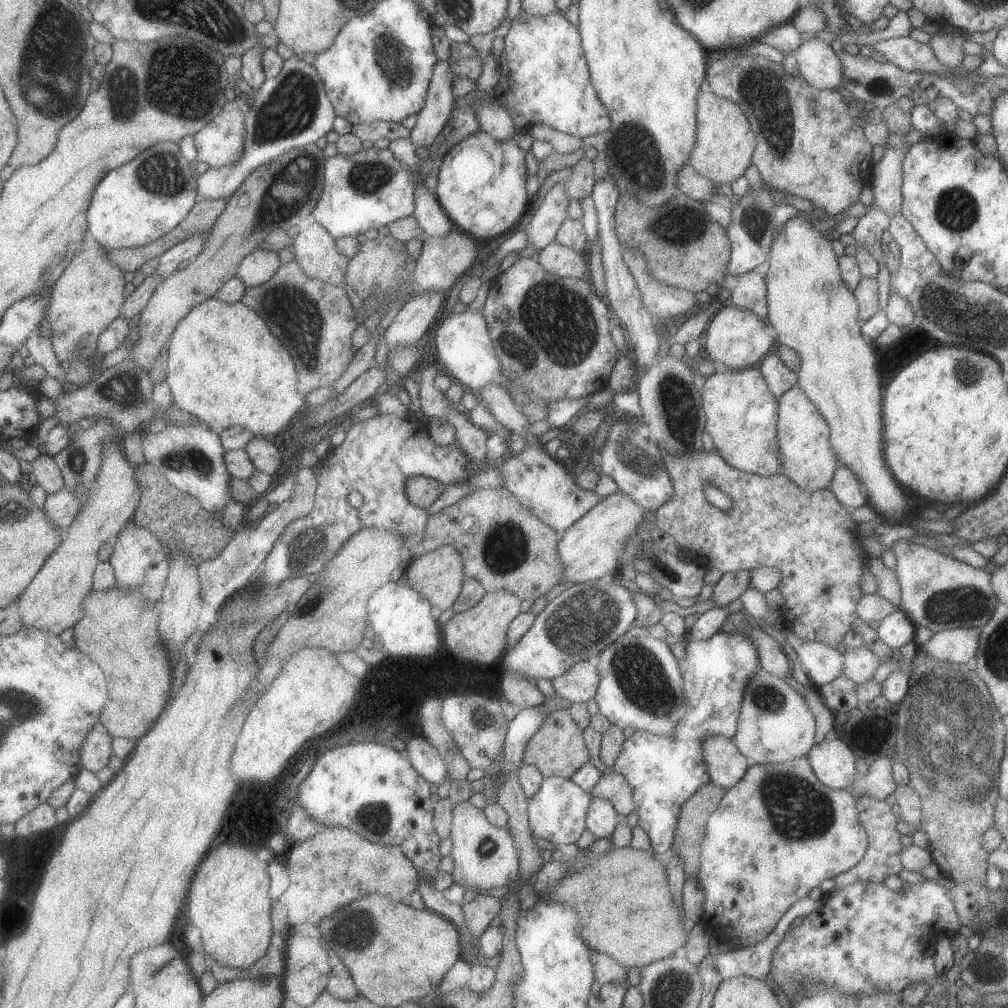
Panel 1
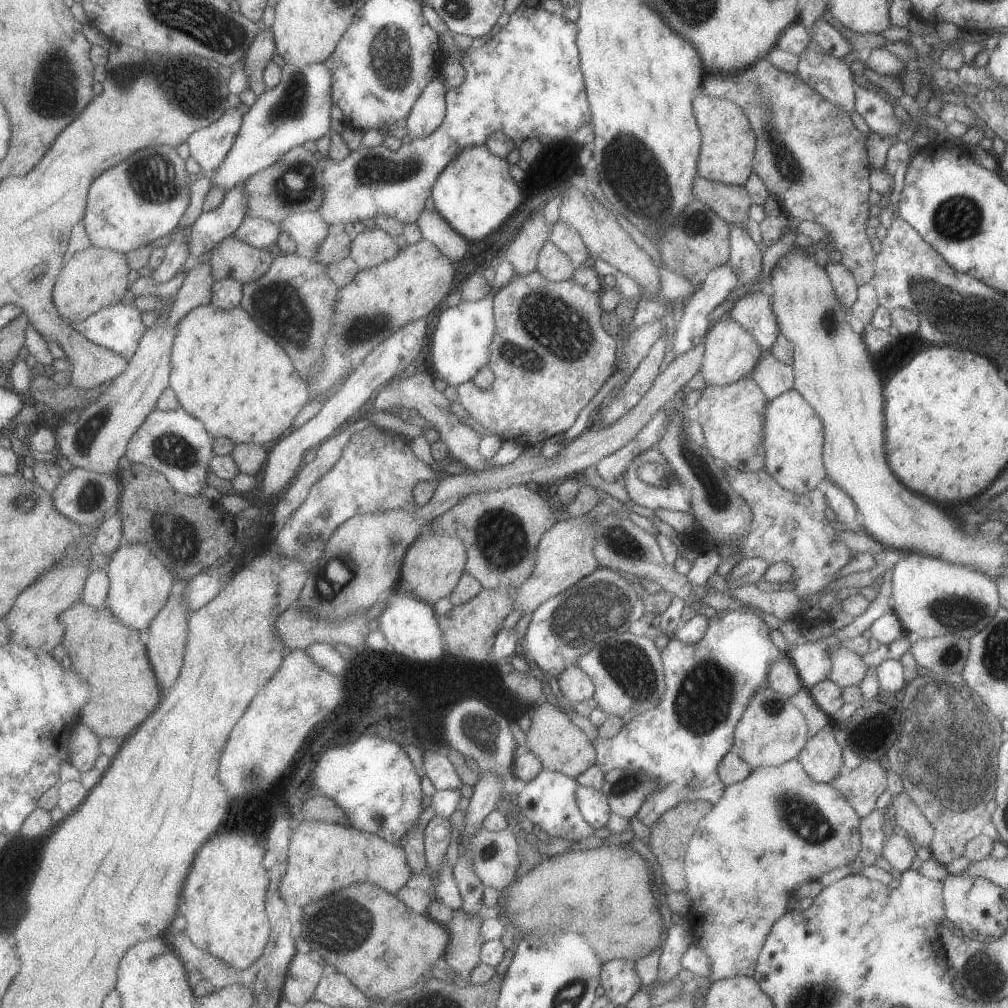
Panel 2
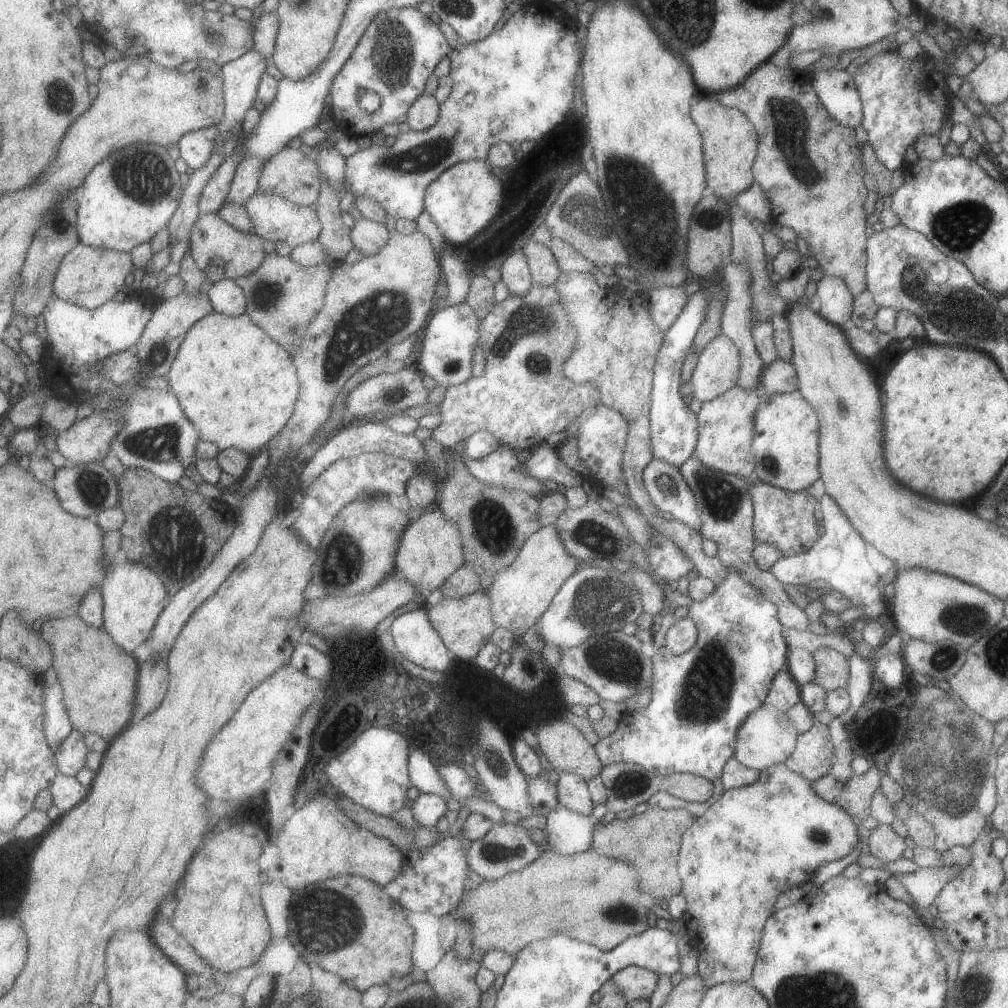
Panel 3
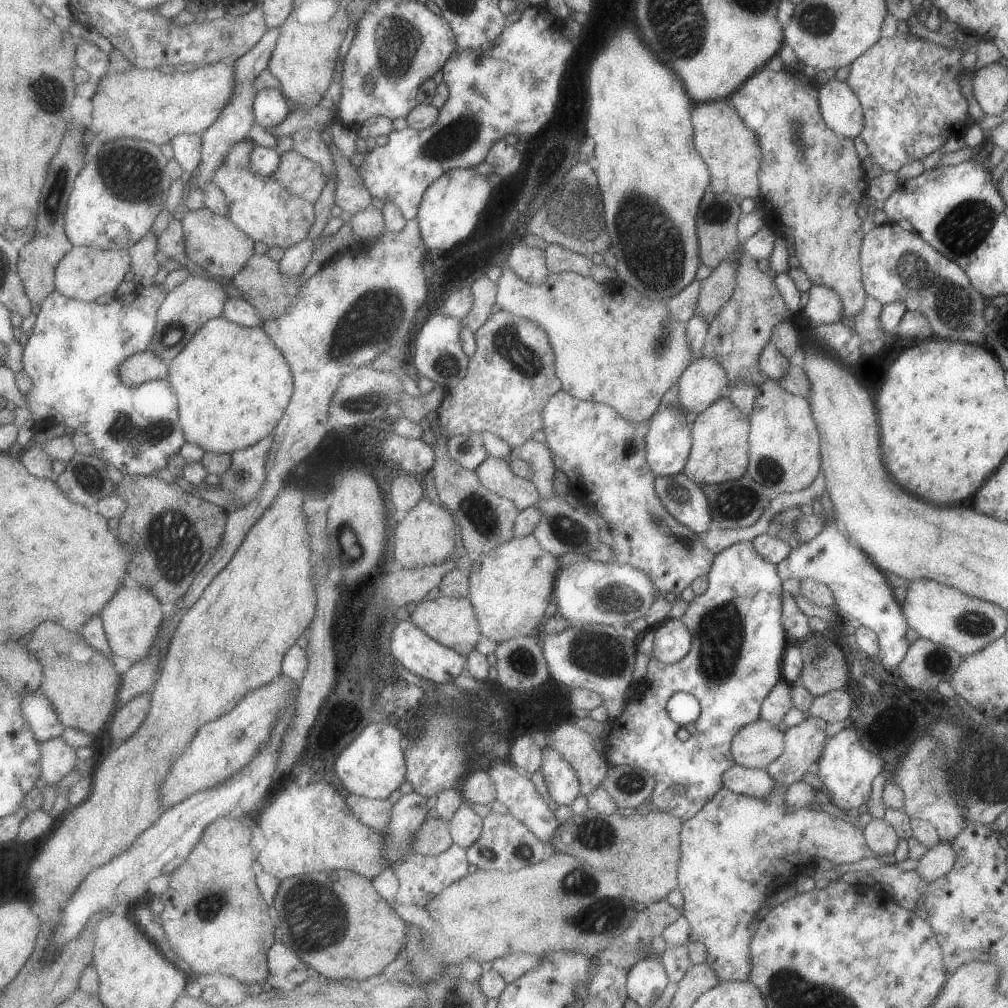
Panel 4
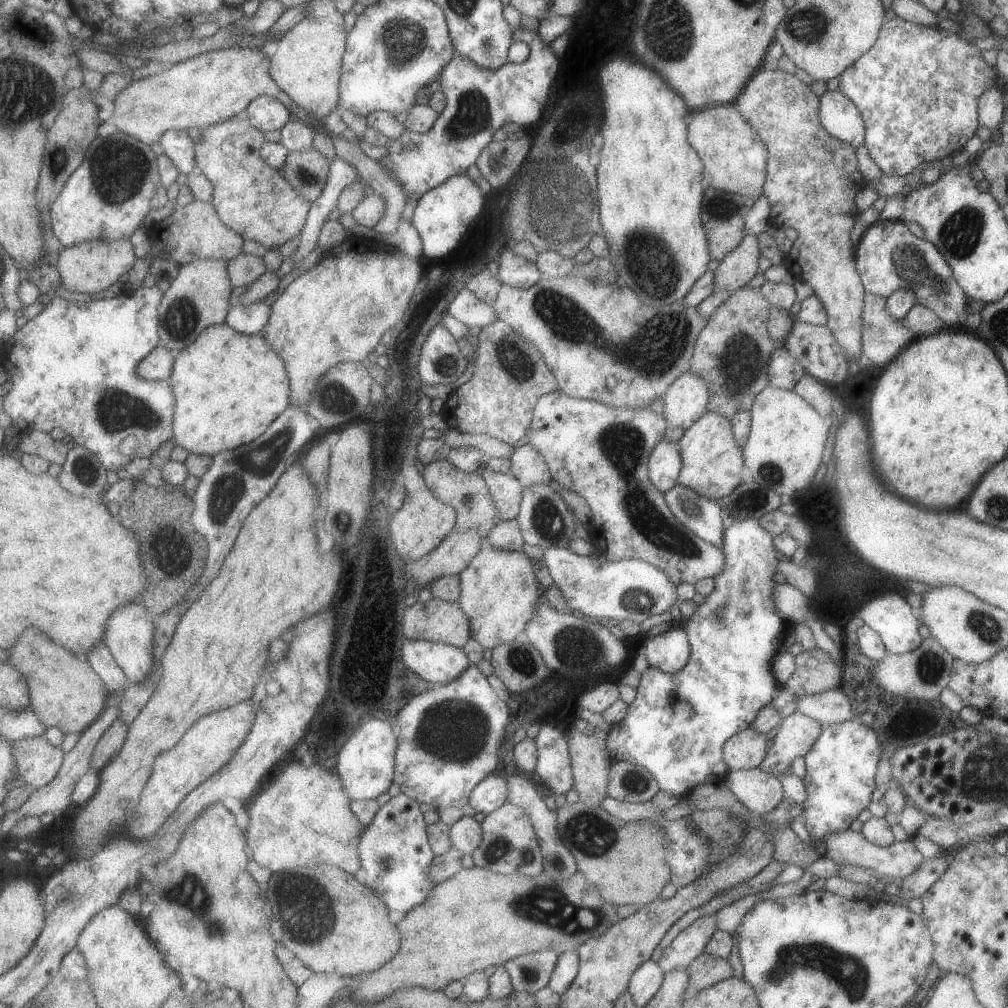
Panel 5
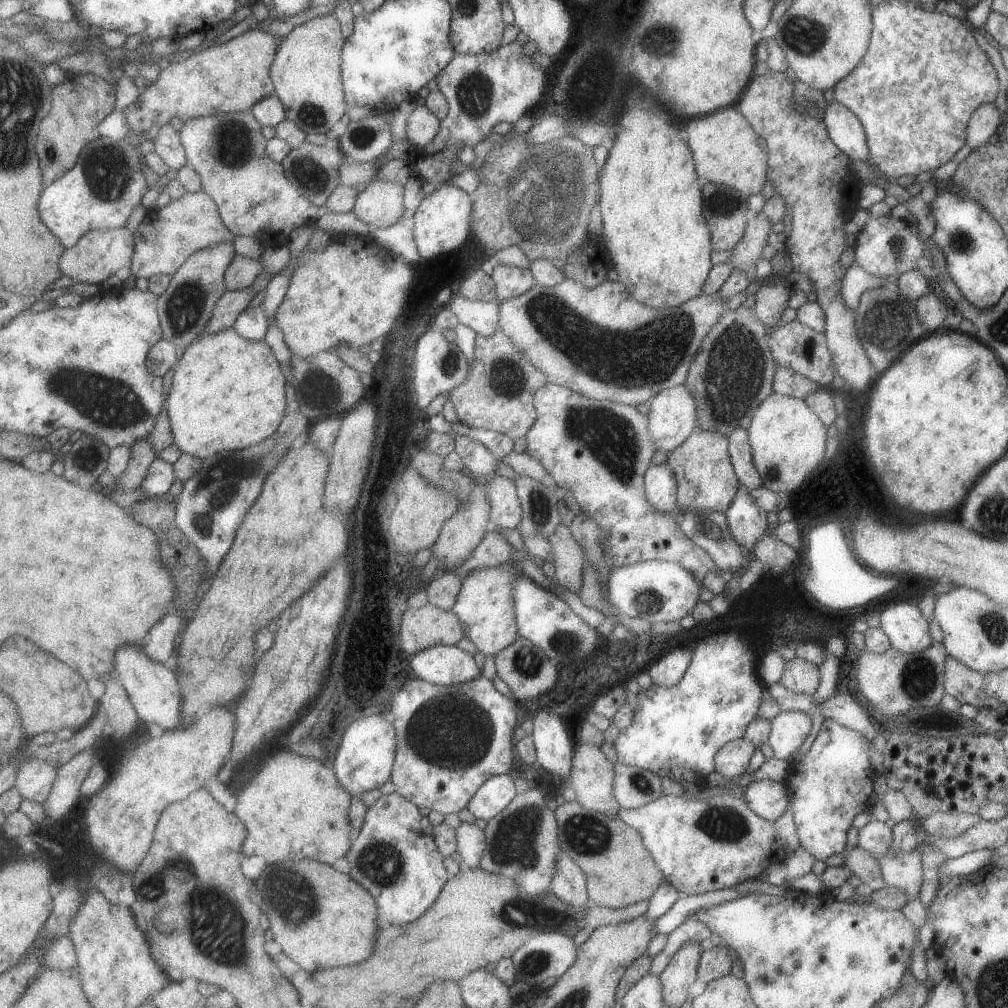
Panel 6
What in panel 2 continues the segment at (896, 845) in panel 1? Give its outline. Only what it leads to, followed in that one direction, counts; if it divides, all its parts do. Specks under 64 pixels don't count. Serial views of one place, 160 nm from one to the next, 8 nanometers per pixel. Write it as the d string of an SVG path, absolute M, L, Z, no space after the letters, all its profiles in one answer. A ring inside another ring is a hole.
M875 808L867 816L860 818L861 848L850 864L849 874L859 875L864 866L874 865L877 859L881 858L886 839L881 825L884 824L886 817L881 813L881 809Z

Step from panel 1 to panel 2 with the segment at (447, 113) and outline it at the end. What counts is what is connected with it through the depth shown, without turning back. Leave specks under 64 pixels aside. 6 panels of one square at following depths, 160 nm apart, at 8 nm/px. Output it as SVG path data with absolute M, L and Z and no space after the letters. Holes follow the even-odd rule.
M434 77L426 86L426 90L419 97L409 118L406 118L404 129L407 130L406 139L424 139L431 136L442 124L447 116L448 102L446 99L445 82Z

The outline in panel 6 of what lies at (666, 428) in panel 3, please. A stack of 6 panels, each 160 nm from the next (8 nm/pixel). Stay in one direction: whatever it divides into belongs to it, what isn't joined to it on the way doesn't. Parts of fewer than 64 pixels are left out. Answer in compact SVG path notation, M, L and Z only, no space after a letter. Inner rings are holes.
M667 462L649 465L644 472L644 491L652 507L666 512L676 506L676 480Z

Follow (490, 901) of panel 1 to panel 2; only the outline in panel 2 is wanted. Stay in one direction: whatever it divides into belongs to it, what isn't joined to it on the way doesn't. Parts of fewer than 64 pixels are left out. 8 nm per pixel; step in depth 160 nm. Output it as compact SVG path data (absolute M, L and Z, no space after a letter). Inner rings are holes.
M463 907L454 911L454 918L450 922L451 942L447 949L445 960L447 966L456 972L457 983L471 984L471 973L482 963L482 924L484 919L470 915Z

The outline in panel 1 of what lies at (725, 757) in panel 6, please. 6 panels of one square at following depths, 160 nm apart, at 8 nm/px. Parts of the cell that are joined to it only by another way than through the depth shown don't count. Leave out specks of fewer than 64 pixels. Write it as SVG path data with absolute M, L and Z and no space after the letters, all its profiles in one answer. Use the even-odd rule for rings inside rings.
M759 669L743 689L735 734L731 740L752 764L782 763L799 758L814 745L815 721L803 697L785 680Z

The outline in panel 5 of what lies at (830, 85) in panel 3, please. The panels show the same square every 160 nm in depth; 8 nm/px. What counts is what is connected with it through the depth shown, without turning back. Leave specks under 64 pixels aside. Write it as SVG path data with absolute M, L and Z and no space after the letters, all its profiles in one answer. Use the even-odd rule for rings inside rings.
M839 89L825 91L818 106L820 125L854 149L864 144L864 122L857 107Z

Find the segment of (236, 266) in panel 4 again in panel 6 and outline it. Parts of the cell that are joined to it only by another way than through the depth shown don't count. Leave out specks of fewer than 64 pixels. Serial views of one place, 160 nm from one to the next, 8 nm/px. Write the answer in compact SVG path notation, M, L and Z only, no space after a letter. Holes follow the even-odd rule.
M204 190L187 192L180 199L171 199L164 208L146 213L135 234L136 251L129 272L137 278L148 280L153 275L173 276L196 252L235 240L235 235L222 219L215 199Z

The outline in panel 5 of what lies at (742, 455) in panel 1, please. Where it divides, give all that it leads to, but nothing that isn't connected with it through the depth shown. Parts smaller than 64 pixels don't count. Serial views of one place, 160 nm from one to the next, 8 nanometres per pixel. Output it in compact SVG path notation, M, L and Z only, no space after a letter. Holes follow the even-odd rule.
M706 411L678 439L682 467L676 482L690 488L712 501L728 495L741 483L743 457L740 446L735 442L731 421L718 412Z

